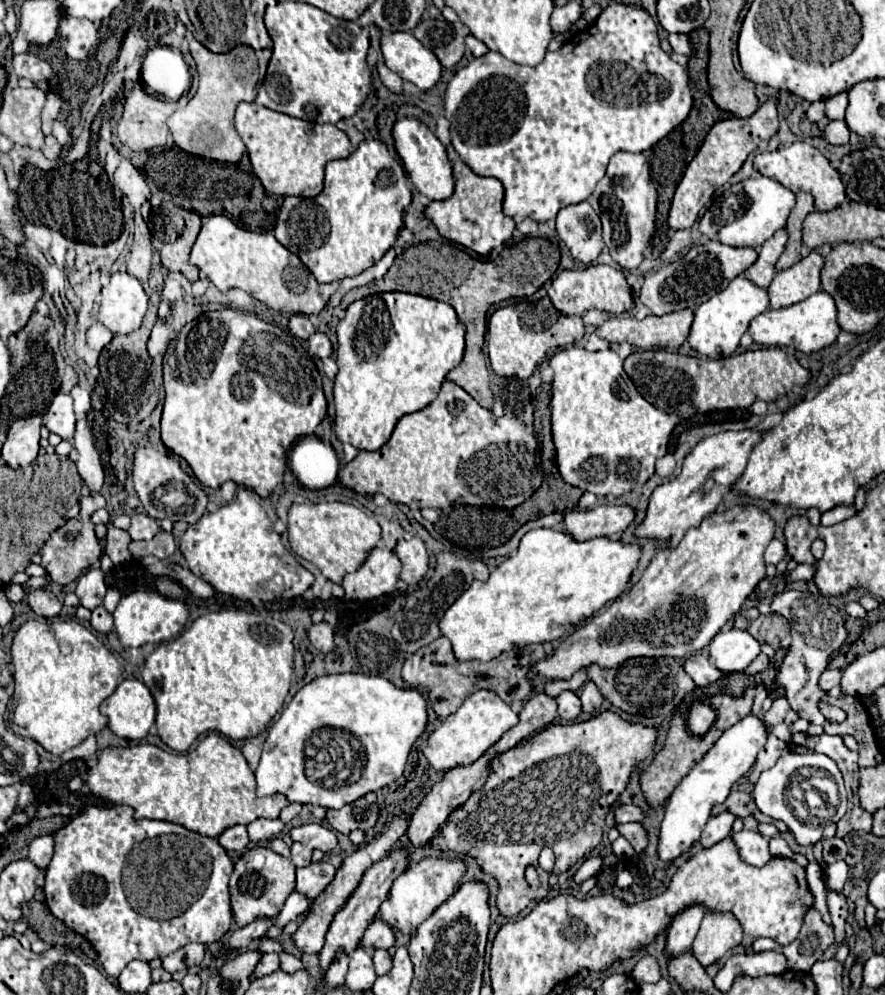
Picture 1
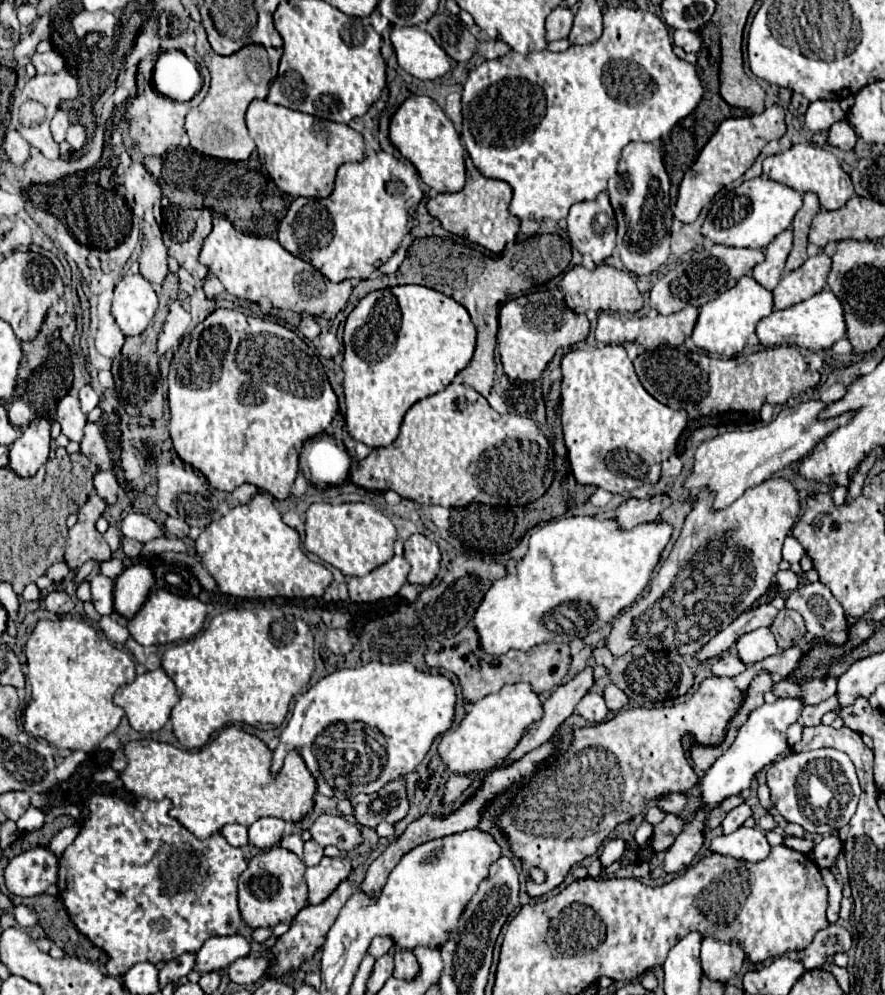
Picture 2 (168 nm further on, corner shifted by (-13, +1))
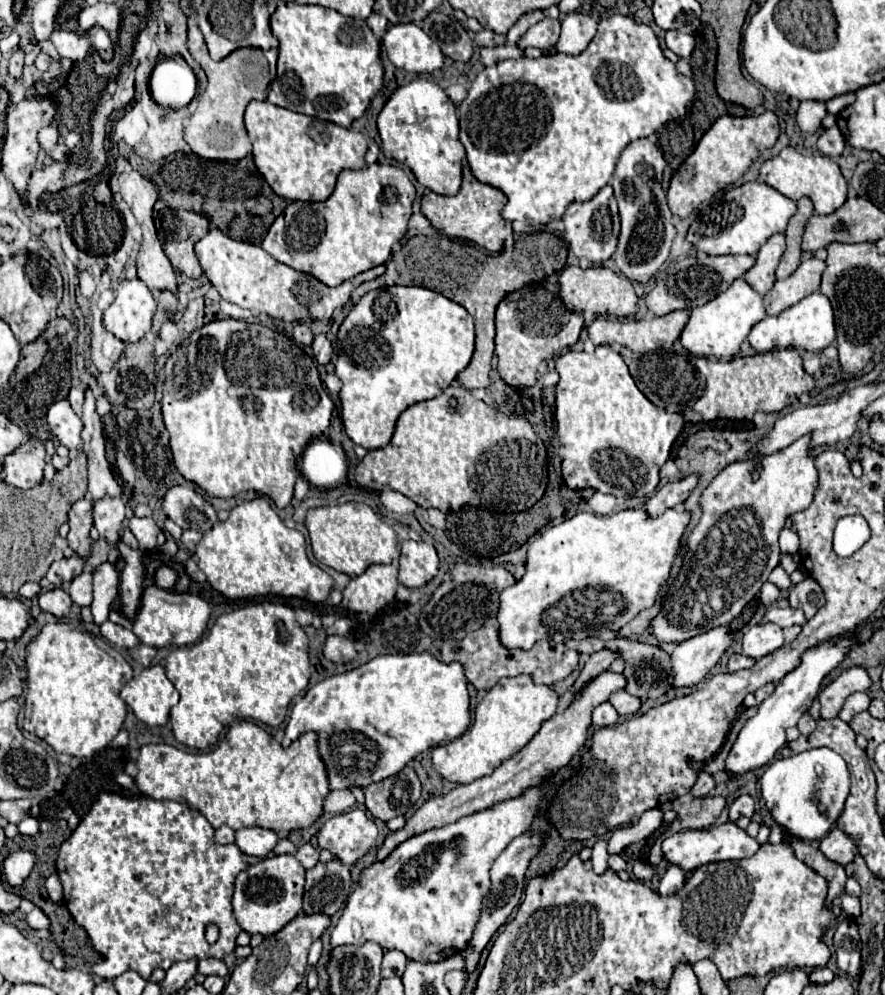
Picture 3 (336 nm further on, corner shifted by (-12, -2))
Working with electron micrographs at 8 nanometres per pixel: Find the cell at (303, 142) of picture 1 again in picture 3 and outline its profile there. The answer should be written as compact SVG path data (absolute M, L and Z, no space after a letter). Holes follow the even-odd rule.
M250 101L246 107L246 129L254 145L254 163L272 191L290 201L326 201L336 185L336 177L344 169L362 169L368 143L362 133L354 133L340 125L322 121L318 117L294 113L290 109L272 105L268 101Z

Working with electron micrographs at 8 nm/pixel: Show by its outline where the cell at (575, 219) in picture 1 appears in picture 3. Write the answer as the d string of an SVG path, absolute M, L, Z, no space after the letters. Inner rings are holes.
M606 185L596 197L592 197L590 201L584 203L570 203L562 221L564 221L564 239L568 241L570 249L574 251L576 257L586 257L590 263L602 263L606 259L612 257L612 253L616 251L616 229L618 229L618 221L610 211L610 201L612 201L612 187Z

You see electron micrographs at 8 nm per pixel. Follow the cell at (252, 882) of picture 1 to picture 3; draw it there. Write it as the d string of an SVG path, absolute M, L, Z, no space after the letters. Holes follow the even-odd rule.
M272 855L242 871L236 877L234 917L248 935L274 935L288 925L302 909L304 895L304 867L294 855Z

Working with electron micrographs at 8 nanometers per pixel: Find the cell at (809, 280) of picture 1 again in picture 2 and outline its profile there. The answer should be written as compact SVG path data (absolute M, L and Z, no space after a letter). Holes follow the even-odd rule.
M819 252L817 256L809 258L801 268L783 276L777 288L773 290L775 308L785 310L793 304L799 304L819 294L827 284L829 270L831 270L831 258L825 252Z

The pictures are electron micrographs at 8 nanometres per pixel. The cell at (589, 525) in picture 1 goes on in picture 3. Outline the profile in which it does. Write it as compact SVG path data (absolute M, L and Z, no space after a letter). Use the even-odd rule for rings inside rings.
M692 473L680 481L674 481L674 483L666 483L664 487L660 487L652 499L646 501L644 509L648 511L650 517L658 517L660 513L664 513L666 509L672 509L672 507L678 507L682 505L688 495L694 491L694 487L698 485L700 481L700 475L698 473Z

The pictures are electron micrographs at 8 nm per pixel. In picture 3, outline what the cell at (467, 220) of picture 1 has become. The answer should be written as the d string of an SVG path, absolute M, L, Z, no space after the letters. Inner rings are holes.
M464 167L464 179L462 179L462 187L458 191L458 195L454 197L442 197L436 193L426 193L420 201L420 213L432 223L432 227L448 237L458 237L458 239L466 239L466 241L474 241L484 249L490 249L492 253L498 253L504 249L506 239L510 237L510 225L502 219L500 211L506 205L506 195L490 185L480 183L470 167Z

